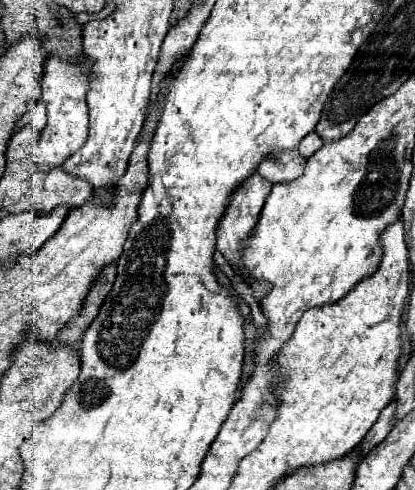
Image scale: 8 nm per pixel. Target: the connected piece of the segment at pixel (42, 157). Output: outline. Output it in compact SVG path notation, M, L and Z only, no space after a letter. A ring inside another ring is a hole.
M50 57L46 61L46 73L42 81L42 101L46 103L46 109L48 109L48 123L32 155L32 161L36 163L36 167L44 173L60 167L88 139L88 107L86 107L88 71L90 71L88 59L82 65L72 65L72 63L60 61L58 57Z

